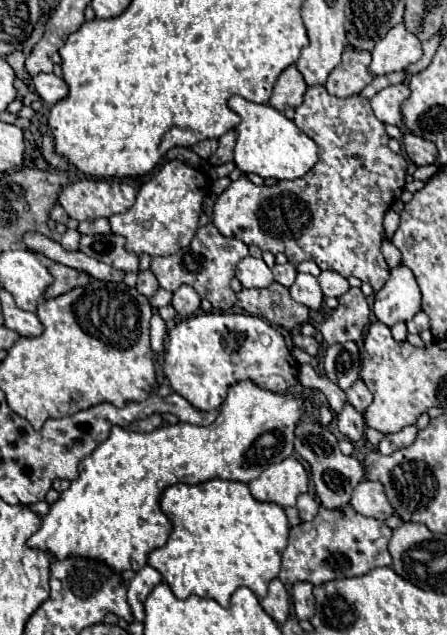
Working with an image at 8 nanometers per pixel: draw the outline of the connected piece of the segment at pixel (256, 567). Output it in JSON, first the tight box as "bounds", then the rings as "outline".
{"bounds":[147,478,291,608],"outline":[[[213,478],[195,486],[191,484],[169,486],[161,496],[161,510],[173,522],[173,532],[169,534],[165,546],[155,548],[149,554],[147,564],[163,574],[163,580],[171,586],[177,598],[185,600],[191,594],[195,594],[201,598],[211,598],[227,608],[231,594],[239,586],[251,588],[259,598],[267,594],[267,584],[281,570],[281,554],[287,546],[291,528],[287,514],[279,504],[255,500],[253,494],[249,492],[249,486],[243,482]]]}

